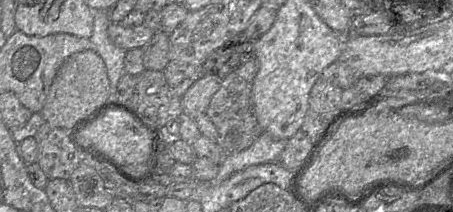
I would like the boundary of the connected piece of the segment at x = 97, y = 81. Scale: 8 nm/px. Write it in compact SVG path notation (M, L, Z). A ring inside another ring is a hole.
M84 50L68 57L59 68L40 112L45 122L68 130L81 117L91 113L112 96L106 65L94 50Z

